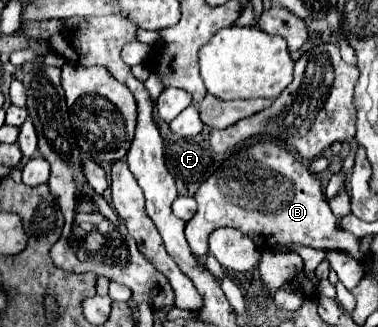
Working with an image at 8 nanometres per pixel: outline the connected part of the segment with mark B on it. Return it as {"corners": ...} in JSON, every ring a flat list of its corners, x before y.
{"corners":[[258,141,236,149,216,173,212,173,196,191,198,211,186,223,186,239,196,257,208,253,208,235,218,227,234,227,248,235,260,251,276,245,298,243,314,249,338,249,360,257,358,239,352,233,336,229,336,217,322,195,322,185,304,163,292,157,286,147,274,141]]}

